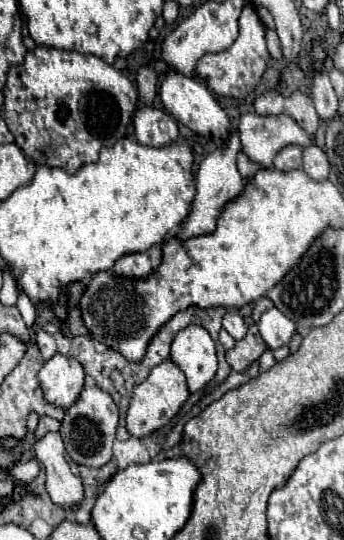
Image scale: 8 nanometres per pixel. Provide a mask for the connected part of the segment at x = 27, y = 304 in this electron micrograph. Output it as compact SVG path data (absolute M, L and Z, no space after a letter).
M19 292L19 300L17 300L17 308L25 320L25 324L30 328L30 339L33 344L36 345L35 341L35 331L32 329L33 324L35 324L35 318L37 318L37 310L33 306L33 302L29 300L29 296L25 292Z

